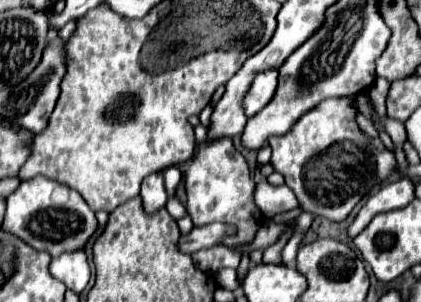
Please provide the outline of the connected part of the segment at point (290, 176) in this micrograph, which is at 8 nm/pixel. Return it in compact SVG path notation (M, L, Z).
M328 98L322 100L318 106L314 106L310 112L306 112L284 136L272 136L268 138L268 144L272 148L270 164L276 172L280 172L286 180L286 186L296 194L300 208L314 214L324 216L334 222L342 222L348 218L352 208L368 194L372 192L380 182L384 182L396 168L396 158L390 150L386 150L380 140L368 138L354 120L354 108L350 106L350 100L346 98Z

